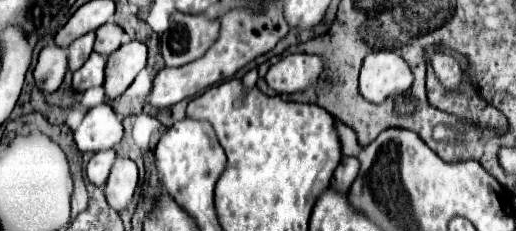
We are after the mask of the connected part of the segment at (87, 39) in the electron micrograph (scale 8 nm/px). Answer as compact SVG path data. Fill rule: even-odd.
M86 33L78 37L70 47L68 47L68 67L70 71L76 71L78 67L84 65L84 61L90 57L94 45L94 33Z

